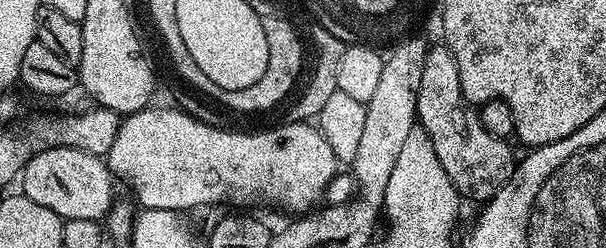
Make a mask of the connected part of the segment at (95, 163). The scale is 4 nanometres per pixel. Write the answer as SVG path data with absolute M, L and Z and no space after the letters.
M52 147L33 155L19 176L20 190L35 205L44 205L51 213L67 219L104 220L114 202L115 180L109 174L108 162L102 156L92 155L74 147Z

